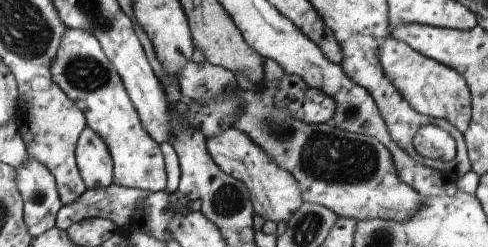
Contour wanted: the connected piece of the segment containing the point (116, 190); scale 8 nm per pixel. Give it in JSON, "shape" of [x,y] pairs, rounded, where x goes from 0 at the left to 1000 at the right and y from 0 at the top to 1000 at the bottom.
{"shape":[[[232,737],[221,757],[178,769],[156,818],[129,830],[115,879],[113,919],[137,935],[145,915],[182,883],[225,887],[240,931],[254,931],[279,874],[279,838],[311,781],[295,765],[258,761]]]}

